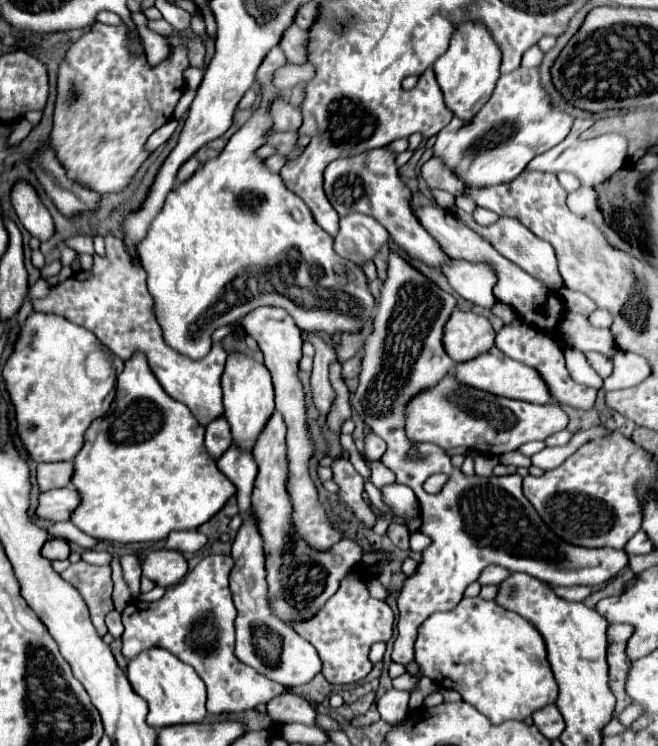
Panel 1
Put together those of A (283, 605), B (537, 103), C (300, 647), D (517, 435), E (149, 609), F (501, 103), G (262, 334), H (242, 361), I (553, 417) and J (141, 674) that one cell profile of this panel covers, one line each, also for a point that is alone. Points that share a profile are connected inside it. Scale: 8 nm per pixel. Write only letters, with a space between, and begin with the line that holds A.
A
B F
C
D I
E
G
H
J

